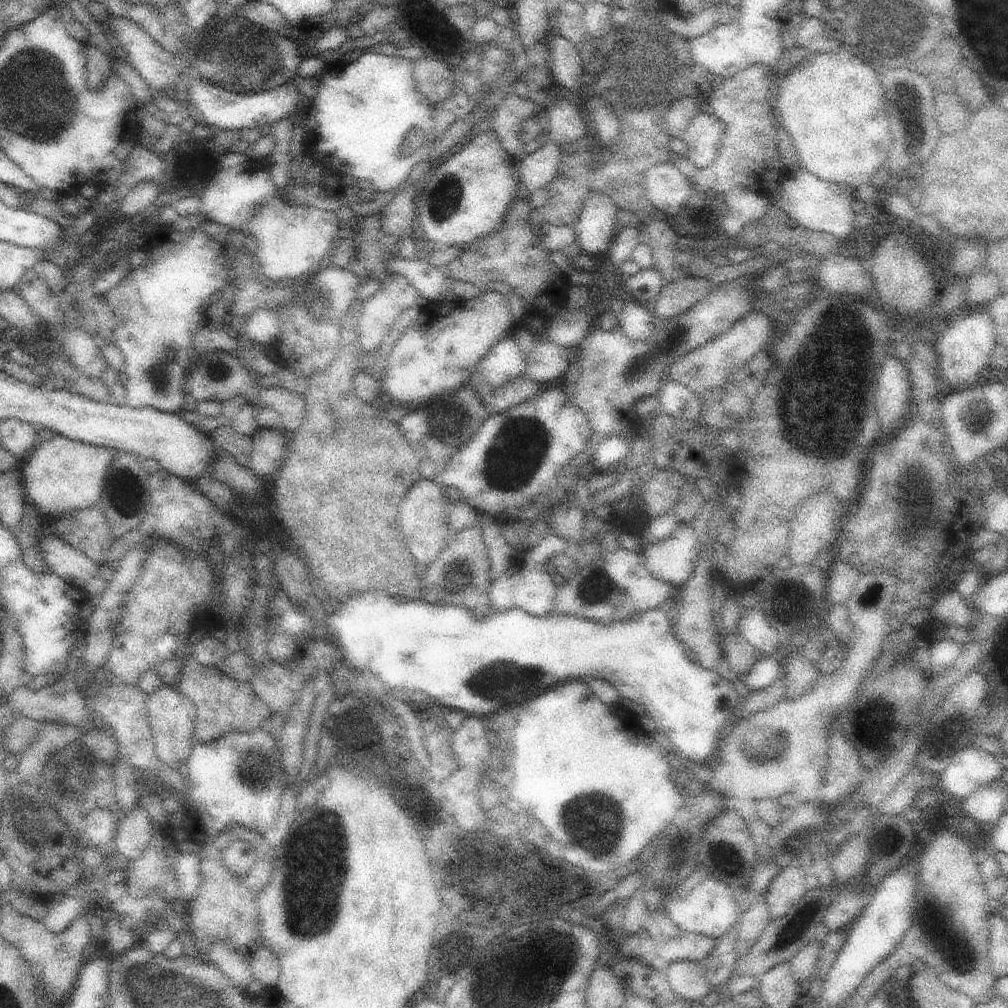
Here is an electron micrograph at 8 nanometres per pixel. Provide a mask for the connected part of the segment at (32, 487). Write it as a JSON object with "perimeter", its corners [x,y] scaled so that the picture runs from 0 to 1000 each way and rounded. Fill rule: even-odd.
{"perimeter":[[[55,431],[49,438],[29,448],[29,456],[21,468],[25,496],[35,500],[39,510],[47,514],[63,514],[64,510],[94,504],[100,498],[112,450],[110,444],[98,444]]]}

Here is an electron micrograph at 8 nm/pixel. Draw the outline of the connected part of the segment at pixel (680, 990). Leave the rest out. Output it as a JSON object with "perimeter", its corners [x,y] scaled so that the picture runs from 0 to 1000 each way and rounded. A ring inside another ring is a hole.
{"perimeter":[[[664,954],[658,960],[658,968],[664,980],[684,994],[693,994],[707,982],[695,954]]]}

